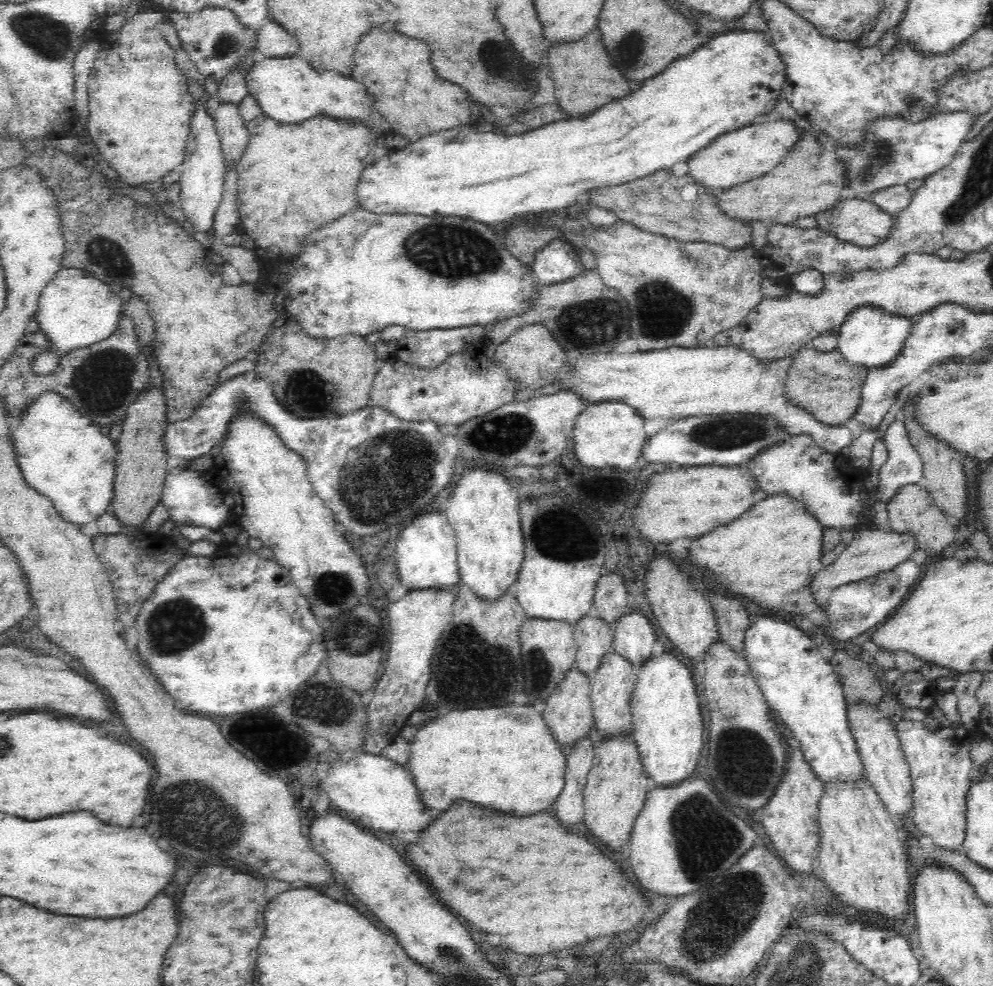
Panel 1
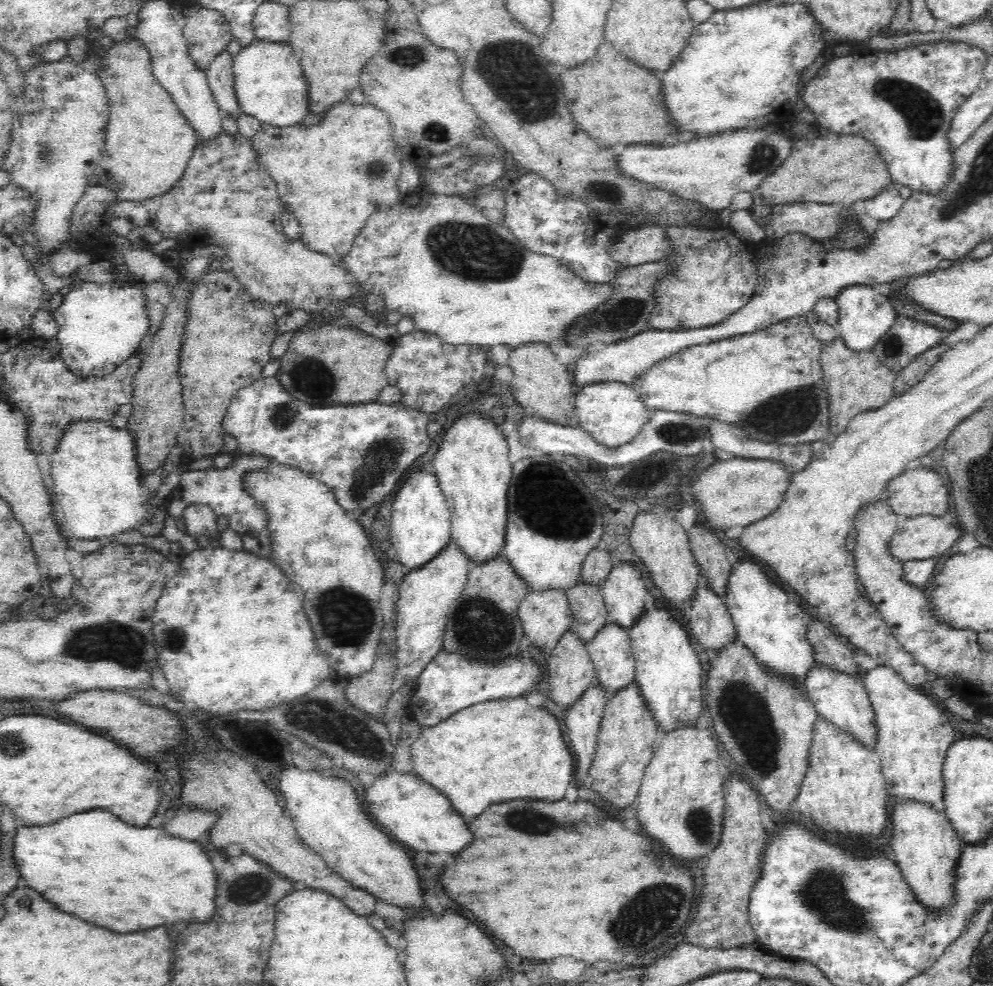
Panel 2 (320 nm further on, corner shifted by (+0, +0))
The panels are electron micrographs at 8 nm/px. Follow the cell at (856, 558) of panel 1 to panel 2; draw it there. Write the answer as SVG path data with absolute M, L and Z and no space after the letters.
M915 516L897 528L887 546L887 554L904 564L908 560L940 557L958 540L960 531L935 516Z

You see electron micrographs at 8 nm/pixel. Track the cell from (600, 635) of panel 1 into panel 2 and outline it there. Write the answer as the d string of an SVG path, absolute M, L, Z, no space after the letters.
M579 581L566 592L573 616L570 630L584 645L608 623L609 614L600 590L598 586L588 586Z

